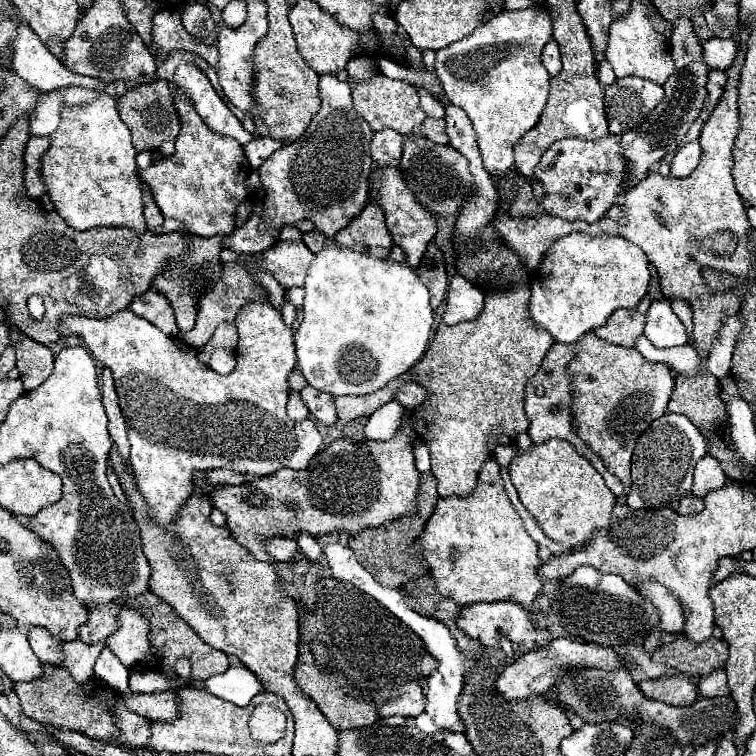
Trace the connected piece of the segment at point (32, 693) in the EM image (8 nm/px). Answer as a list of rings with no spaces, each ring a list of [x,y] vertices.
[[[45,665],[45,677],[27,683],[15,683],[13,691],[17,693],[21,709],[27,717],[43,725],[79,731],[91,739],[113,741],[113,717],[105,713],[105,701],[109,701],[109,693],[113,693],[113,689],[109,689],[101,679],[93,679],[89,685],[77,685],[77,681],[69,677],[67,669]]]

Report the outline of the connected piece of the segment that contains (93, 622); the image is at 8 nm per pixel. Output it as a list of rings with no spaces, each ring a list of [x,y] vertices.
[[[100,605],[89,611],[85,625],[77,629],[77,637],[87,645],[97,645],[105,641],[117,627],[117,615],[121,605]]]

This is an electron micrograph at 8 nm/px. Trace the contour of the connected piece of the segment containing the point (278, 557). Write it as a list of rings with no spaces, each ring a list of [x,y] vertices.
[[[275,537],[265,541],[267,553],[273,555],[275,561],[293,561],[297,555],[297,543],[289,537]]]

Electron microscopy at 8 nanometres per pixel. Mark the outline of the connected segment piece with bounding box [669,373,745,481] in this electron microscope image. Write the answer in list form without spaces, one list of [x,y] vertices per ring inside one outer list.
[[[699,373],[697,377],[681,377],[677,375],[675,379],[675,389],[669,401],[669,413],[681,413],[685,415],[699,431],[701,435],[709,441],[709,455],[713,455],[723,471],[727,473],[727,477],[741,481],[745,477],[745,465],[741,465],[741,461],[735,461],[733,455],[733,441],[729,441],[729,423],[727,423],[727,409],[725,403],[719,399],[719,379],[707,373]]]

